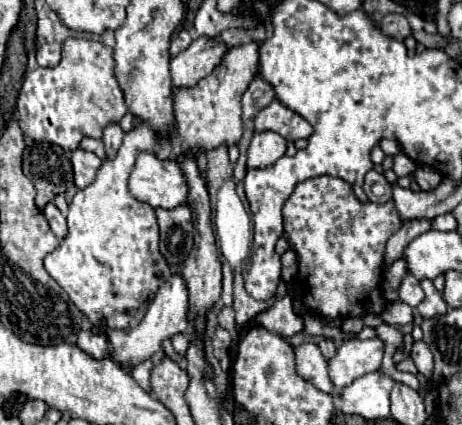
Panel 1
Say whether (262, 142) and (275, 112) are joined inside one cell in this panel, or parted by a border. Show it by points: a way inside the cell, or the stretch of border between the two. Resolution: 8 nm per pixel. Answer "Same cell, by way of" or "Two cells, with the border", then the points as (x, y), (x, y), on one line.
Two cells, with the border (255, 132), (273, 131), (274, 133), (278, 133), (278, 135), (284, 137), (284, 139), (287, 139), (287, 142)

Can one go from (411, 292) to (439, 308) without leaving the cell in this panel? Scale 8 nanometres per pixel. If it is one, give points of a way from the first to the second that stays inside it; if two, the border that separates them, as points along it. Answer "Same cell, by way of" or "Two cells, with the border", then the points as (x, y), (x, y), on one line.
Two cells, with the border (415, 310), (418, 308), (418, 305), (422, 303), (425, 297), (424, 290), (421, 286), (421, 280)

